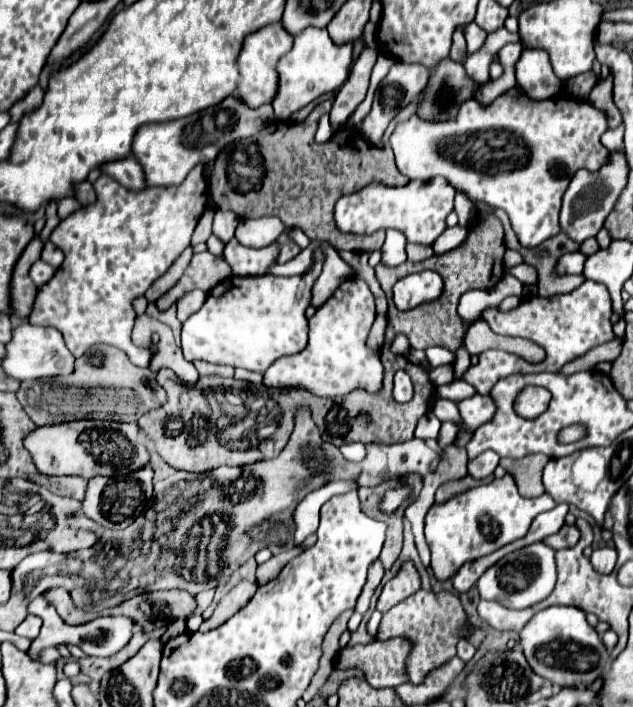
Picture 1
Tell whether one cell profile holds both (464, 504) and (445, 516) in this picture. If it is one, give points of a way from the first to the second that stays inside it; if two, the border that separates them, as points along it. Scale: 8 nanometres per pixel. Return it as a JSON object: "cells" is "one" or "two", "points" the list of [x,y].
{"cells":"one","points":[[456,517]]}

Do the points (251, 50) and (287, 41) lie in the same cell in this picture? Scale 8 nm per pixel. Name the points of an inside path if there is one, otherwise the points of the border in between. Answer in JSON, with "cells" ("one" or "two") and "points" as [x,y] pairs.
{"cells":"one","points":[[256,45],[266,49]]}

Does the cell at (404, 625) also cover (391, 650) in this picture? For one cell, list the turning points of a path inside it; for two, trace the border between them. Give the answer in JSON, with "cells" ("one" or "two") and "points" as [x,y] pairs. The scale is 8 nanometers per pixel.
{"cells":"two","points":[[376,639],[387,641],[391,638],[399,637],[411,642],[412,650],[406,659],[405,671],[408,676],[408,683]]}

